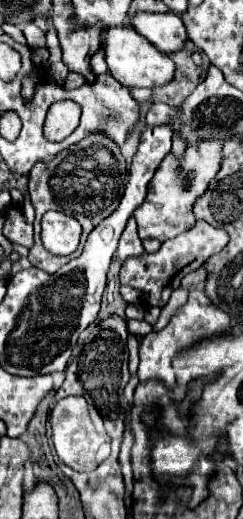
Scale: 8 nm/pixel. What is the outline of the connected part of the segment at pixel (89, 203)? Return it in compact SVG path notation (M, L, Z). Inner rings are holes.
M89 134L89 138L83 138L79 144L59 152L49 164L35 164L29 174L29 194L31 194L31 204L35 208L35 222L33 222L35 242L29 250L29 262L35 268L45 270L47 274L55 274L65 262L79 256L85 244L85 238L93 230L93 226L97 226L101 220L113 214L113 210L119 206L123 188L125 188L125 178L127 178L125 158L121 156L117 144L101 134ZM47 210L59 210L63 214L69 214L77 218L79 224L83 226L81 244L75 250L75 254L51 256L43 248L41 238L39 238L39 220Z

